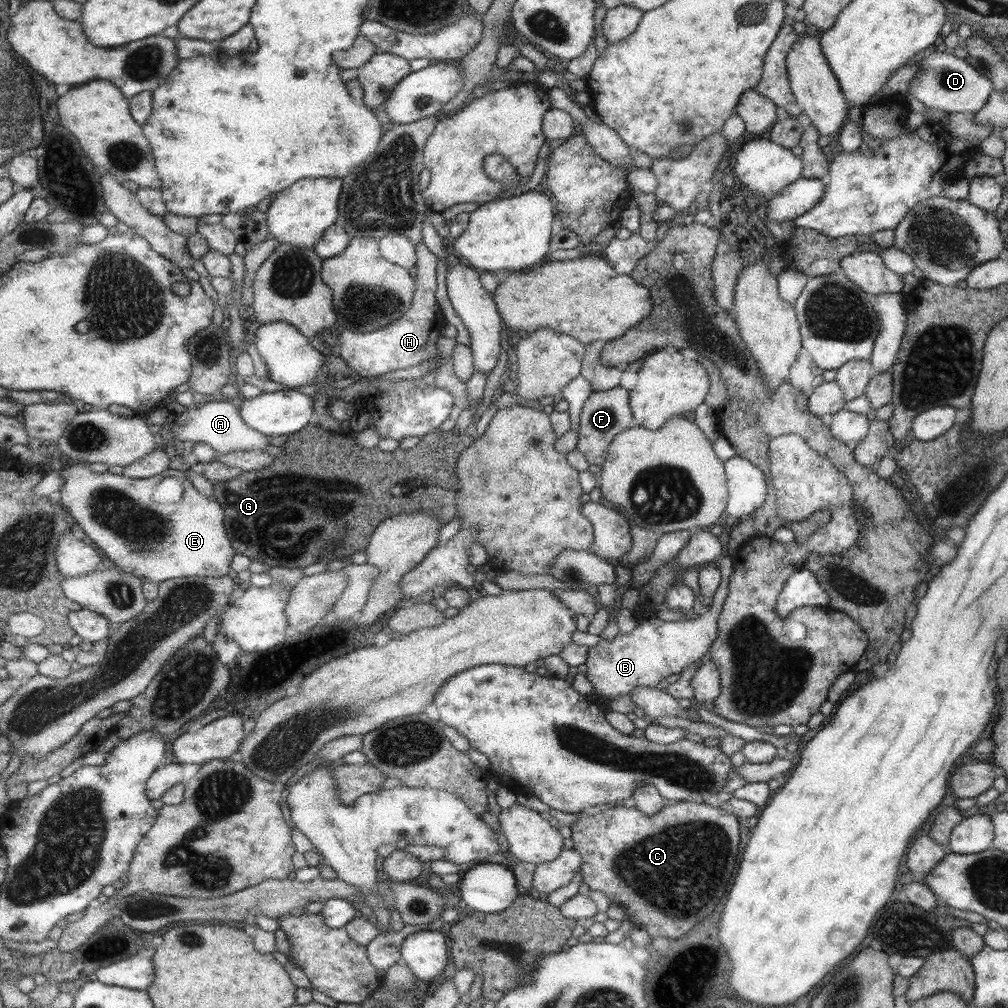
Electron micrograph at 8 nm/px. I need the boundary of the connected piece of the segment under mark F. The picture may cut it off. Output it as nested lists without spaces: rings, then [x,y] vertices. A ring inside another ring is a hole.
[[[617,386],[606,391],[593,391],[587,401],[585,401],[585,404],[583,404],[579,419],[580,425],[576,435],[576,449],[583,454],[588,464],[601,466],[608,456],[609,443],[620,432],[634,425],[627,390]]]

